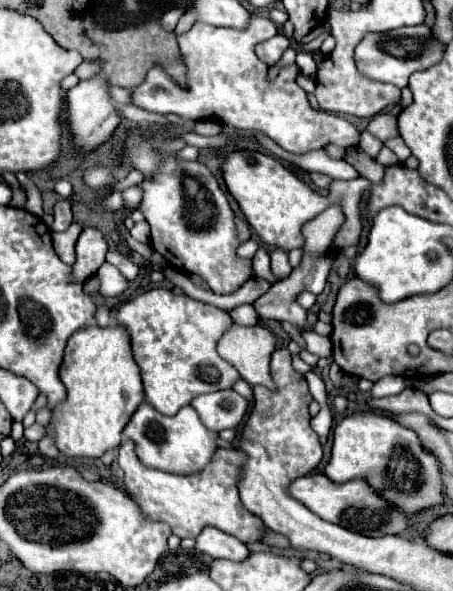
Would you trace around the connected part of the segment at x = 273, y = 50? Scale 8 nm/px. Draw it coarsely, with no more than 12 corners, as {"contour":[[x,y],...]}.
{"contour":[[276,34],[260,42],[256,54],[262,62],[276,64],[292,40]]}

